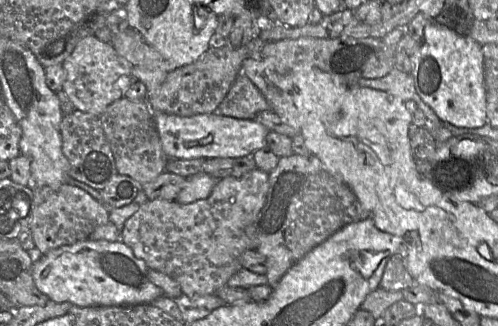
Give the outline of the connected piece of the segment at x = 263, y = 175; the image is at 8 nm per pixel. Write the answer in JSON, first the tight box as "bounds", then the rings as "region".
{"bounds":[119,168,268,295],"region":[[[256,168],[243,175],[242,177],[224,177],[218,179],[208,198],[201,199],[193,203],[182,204],[176,200],[164,199],[148,200],[145,204],[141,205],[138,211],[126,221],[123,229],[120,232],[119,240],[127,244],[133,250],[135,256],[144,260],[149,268],[165,273],[166,275],[177,281],[182,289],[182,295],[214,295],[220,288],[227,285],[229,279],[235,273],[243,268],[240,263],[240,256],[242,255],[242,253],[246,250],[254,249],[251,247],[251,240],[246,233],[246,228],[255,221],[260,211],[264,207],[268,189],[268,174],[263,170]]]}

